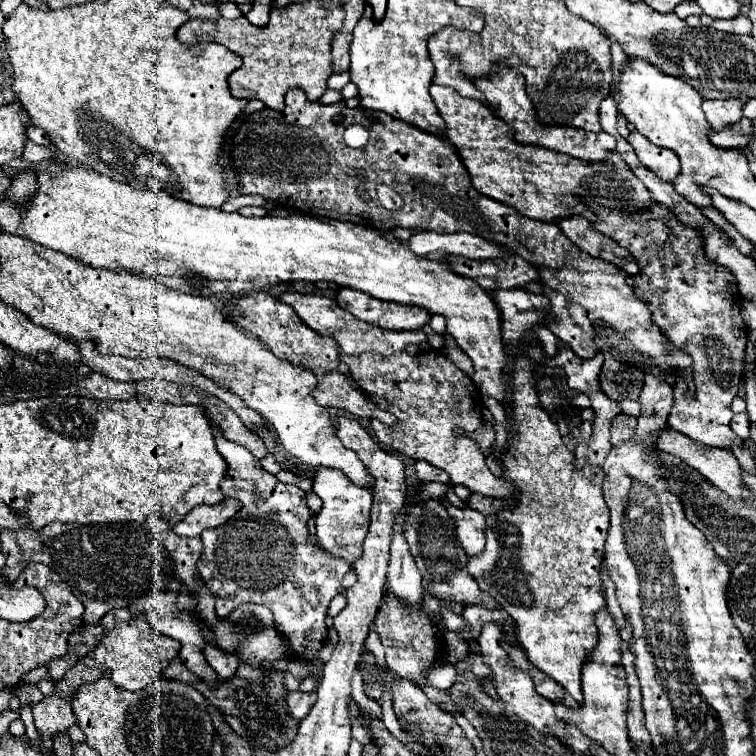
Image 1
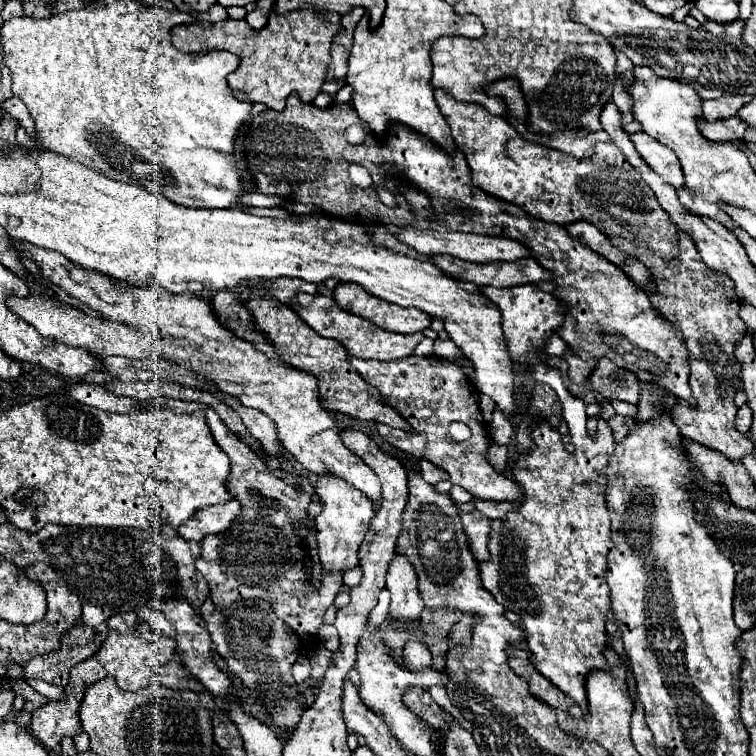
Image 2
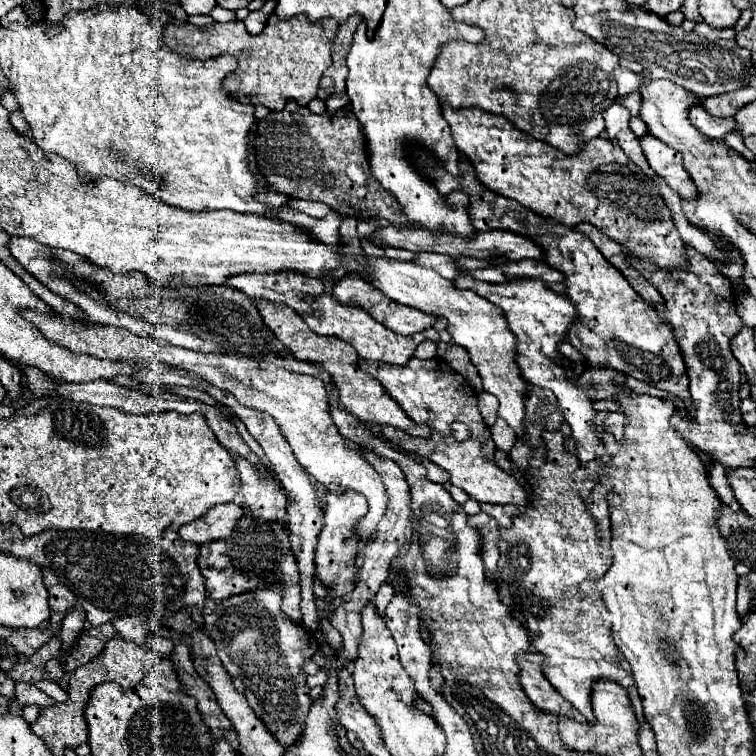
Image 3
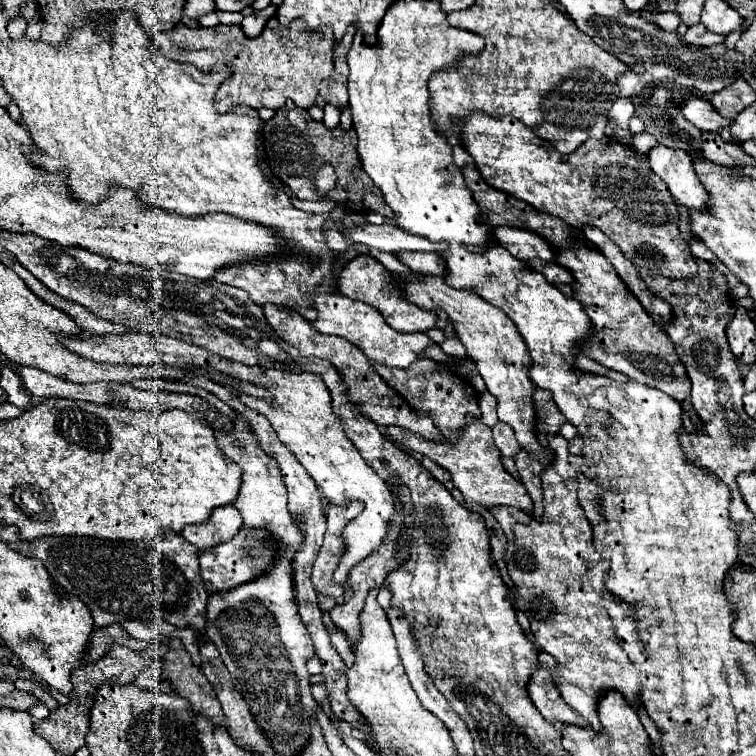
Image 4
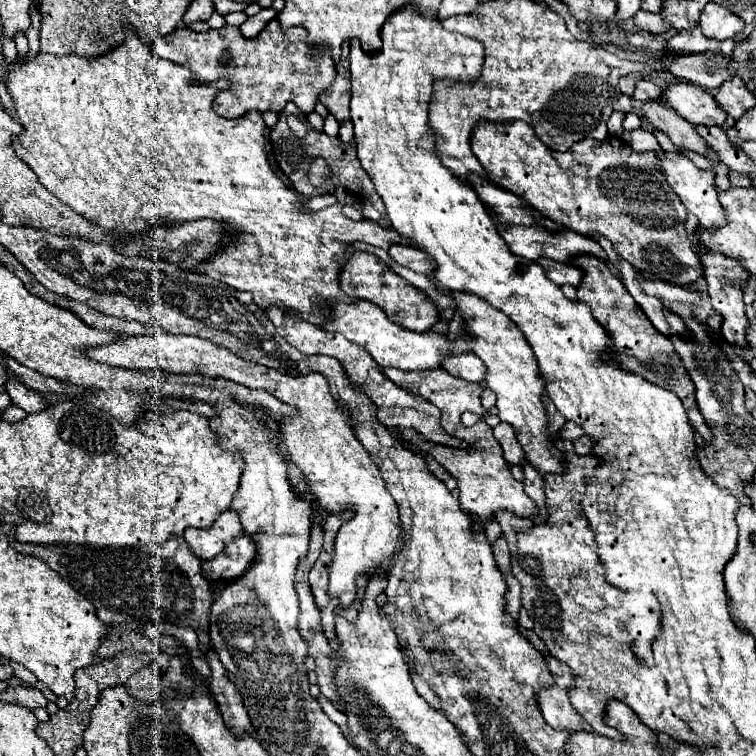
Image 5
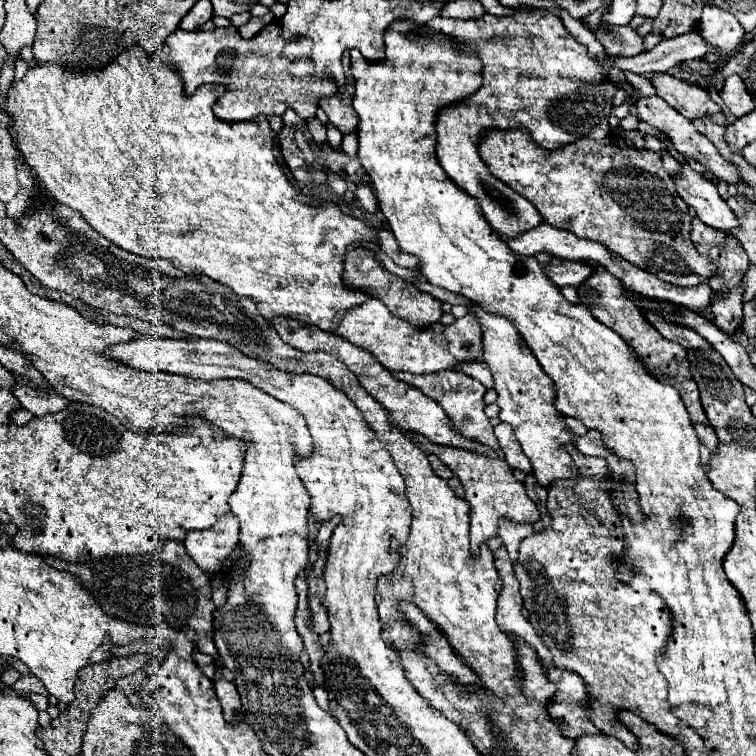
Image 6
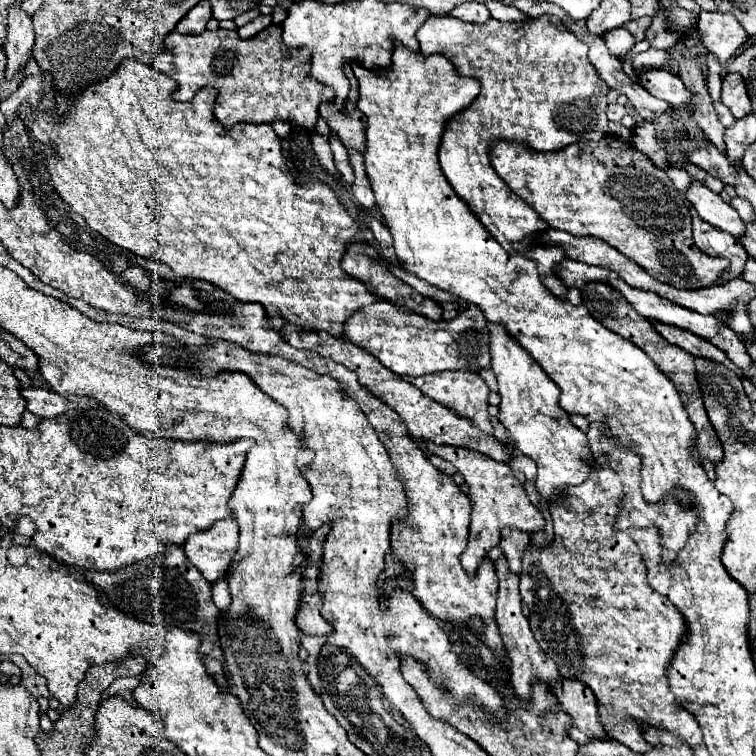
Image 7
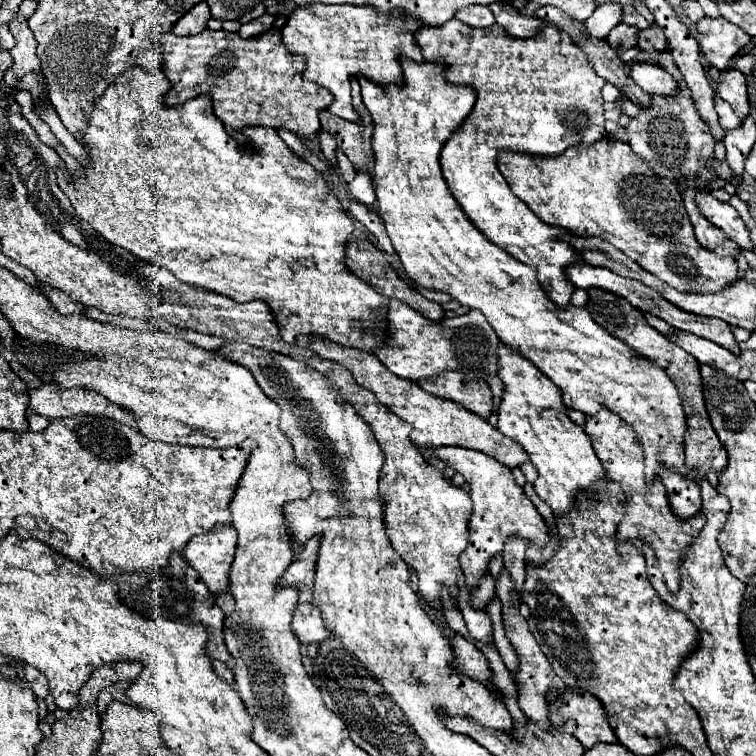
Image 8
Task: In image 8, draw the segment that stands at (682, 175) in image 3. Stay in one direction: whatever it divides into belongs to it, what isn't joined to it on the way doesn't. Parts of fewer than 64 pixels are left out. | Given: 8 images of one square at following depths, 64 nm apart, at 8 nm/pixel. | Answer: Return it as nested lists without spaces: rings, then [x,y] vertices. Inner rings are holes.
[[[698,190],[696,192],[696,204],[700,208],[700,214],[712,222],[716,228],[720,228],[728,238],[732,238],[742,250],[752,248],[752,240],[748,234],[746,224],[736,214],[736,208],[732,208],[728,202],[716,200],[710,192]]]

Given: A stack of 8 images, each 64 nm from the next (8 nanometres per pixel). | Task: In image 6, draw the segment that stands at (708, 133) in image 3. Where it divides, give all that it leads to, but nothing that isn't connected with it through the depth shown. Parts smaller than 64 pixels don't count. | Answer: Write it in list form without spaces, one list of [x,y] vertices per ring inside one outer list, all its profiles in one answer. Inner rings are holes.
[[[654,74],[652,84],[658,90],[658,96],[664,98],[674,110],[678,110],[684,118],[696,120],[710,116],[712,122],[724,124],[724,114],[716,102],[712,102],[710,94],[686,80],[674,78],[670,74]]]

